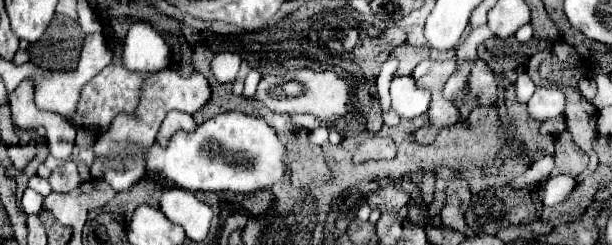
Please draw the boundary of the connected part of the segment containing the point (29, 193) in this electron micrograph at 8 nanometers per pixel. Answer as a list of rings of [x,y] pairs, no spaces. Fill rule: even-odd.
[[[27,188],[27,190],[23,192],[21,206],[23,206],[23,210],[25,210],[25,212],[37,214],[37,212],[41,212],[41,200],[43,200],[43,196],[41,196],[41,194],[37,194],[35,190]]]

